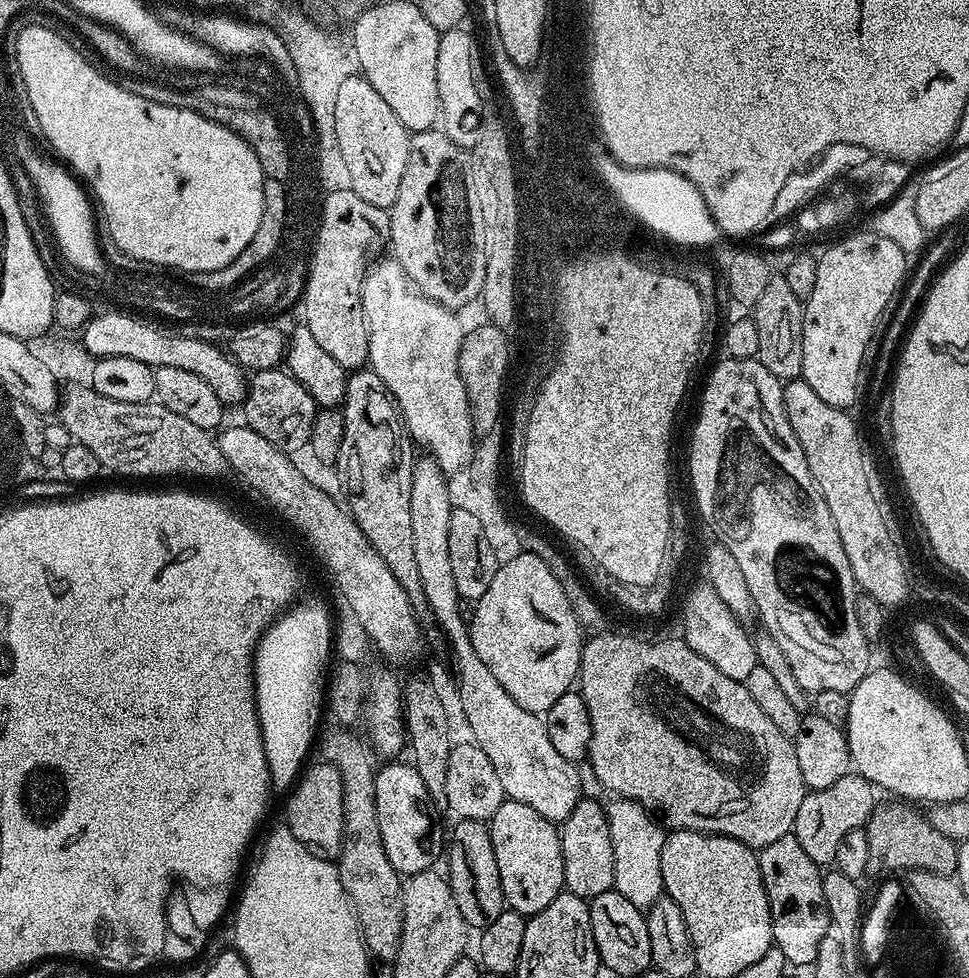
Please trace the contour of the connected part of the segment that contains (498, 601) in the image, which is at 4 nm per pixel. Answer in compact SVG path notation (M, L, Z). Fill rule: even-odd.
M522 551L510 562L500 565L494 574L494 582L490 582L490 590L486 590L486 594L482 594L482 598L475 601L473 608L476 609L473 610L472 616L470 612L468 633L472 639L474 650L478 650L478 658L482 658L482 662L486 662L490 674L494 674L494 678L498 678L498 682L502 682L506 694L510 694L510 698L514 698L514 702L518 702L518 706L522 706L528 712L546 714L550 710L550 706L554 706L554 702L558 702L558 698L562 698L562 694L566 694L577 683L580 674L580 654L583 652L586 643L578 619L576 619L574 610L571 608L571 602L563 593L562 586L558 584L558 579L554 578L550 572L550 567L546 566L545 562L542 562L541 558L535 556L534 553Z

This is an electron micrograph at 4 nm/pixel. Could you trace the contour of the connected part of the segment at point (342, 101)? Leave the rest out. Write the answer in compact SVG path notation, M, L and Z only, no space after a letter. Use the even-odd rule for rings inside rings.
M353 74L342 82L338 89L338 97L334 110L335 134L338 137L338 146L346 163L346 172L350 174L349 187L360 198L371 205L388 210L393 202L397 200L398 189L401 186L402 176L405 174L405 164L409 161L409 142L411 133L401 122L401 119L394 114L394 110L383 101L378 90L370 86L370 82L362 74Z

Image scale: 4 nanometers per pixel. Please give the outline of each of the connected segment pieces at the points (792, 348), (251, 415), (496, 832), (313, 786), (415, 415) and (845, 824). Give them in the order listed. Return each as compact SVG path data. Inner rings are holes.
M782 274L773 275L770 282L766 282L766 291L762 293L762 298L754 306L754 319L758 330L758 352L757 357L770 374L774 374L782 382L801 379L800 371L802 370L802 334L804 333L804 305L794 294L794 290Z
M267 368L256 372L246 388L243 401L247 427L254 429L262 438L274 442L283 452L296 454L299 448L307 449L312 438L318 405L316 399L299 384L291 372L280 368Z
M505 799L490 821L490 831L505 905L525 918L546 910L564 888L564 863L557 825L542 818L534 806Z
M319 762L303 769L291 791L287 793L288 820L286 827L302 843L324 854L339 853L344 843L344 786L342 774L333 764Z
M394 258L388 260L380 260L371 265L370 271L364 277L364 317L368 319L368 364L372 371L378 374L378 378L382 378L382 382L386 382L388 391L393 400L396 401L396 407L400 409L400 415L404 422L404 427L408 429L408 435L412 437L417 445L420 444L425 448L427 455L431 459L438 462L438 466L446 474L461 469L462 466L471 465L473 463L472 455L476 452L476 439L478 433L476 427L472 425L472 415L470 414L470 406L466 398L466 386L460 377L460 367L458 366L459 356L456 354L460 342L460 330L457 328L456 320L443 308L438 308L435 304L431 304L428 300L424 300L423 296L417 295L412 285L412 280L406 274L406 270Z
M859 774L843 776L838 782L834 782L834 786L826 786L826 790L805 791L802 806L798 806L798 818L792 827L802 850L806 850L806 854L815 864L831 865L844 839L852 832L861 831L871 819L878 807L876 795L876 785Z

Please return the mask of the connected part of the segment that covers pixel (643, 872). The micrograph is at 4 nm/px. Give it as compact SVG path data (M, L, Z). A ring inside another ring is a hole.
M612 798L609 801L606 811L614 842L615 891L620 892L622 898L634 902L634 906L641 910L650 909L665 895L662 882L662 846L666 835L665 829L649 809L643 808L635 800Z

